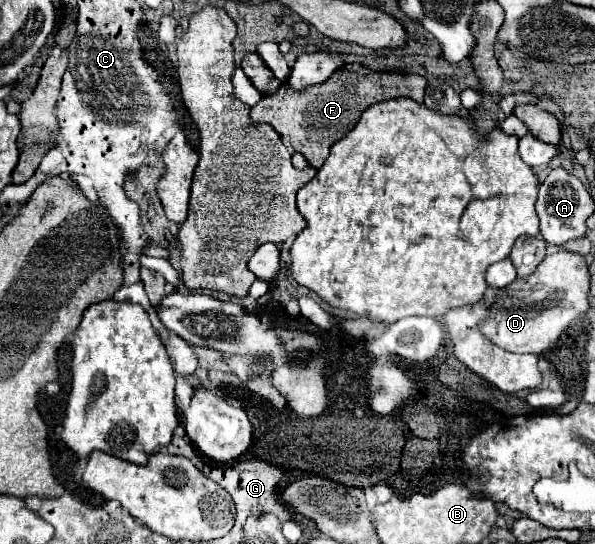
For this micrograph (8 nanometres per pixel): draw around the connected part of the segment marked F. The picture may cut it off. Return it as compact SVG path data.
M345 64L329 80L307 86L301 92L295 92L289 84L283 84L275 94L263 96L261 102L251 108L251 118L253 122L271 124L281 136L289 136L291 146L307 158L309 166L319 170L329 156L329 148L357 124L367 106L401 96L423 102L425 84L425 76L413 72L373 70L363 64Z

